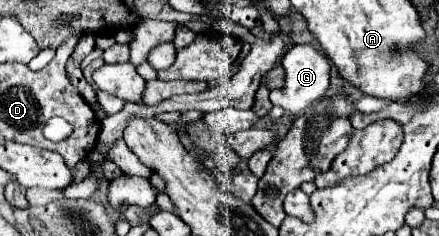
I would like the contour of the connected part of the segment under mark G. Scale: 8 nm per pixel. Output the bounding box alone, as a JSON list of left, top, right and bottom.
[270,44,330,112]

